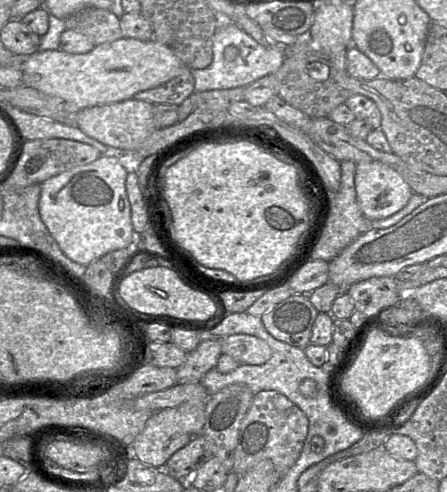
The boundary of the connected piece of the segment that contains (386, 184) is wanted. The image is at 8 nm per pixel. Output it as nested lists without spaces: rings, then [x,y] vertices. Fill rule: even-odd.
[[[379,162],[356,164],[354,182],[357,203],[368,221],[397,213],[413,194],[397,171]]]

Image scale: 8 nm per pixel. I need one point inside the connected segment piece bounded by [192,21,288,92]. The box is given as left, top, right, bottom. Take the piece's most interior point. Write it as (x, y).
(238, 60)

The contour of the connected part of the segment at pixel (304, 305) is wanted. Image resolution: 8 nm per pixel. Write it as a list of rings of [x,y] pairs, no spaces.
[[[294,294],[264,313],[261,320],[275,339],[304,349],[310,344],[318,313],[308,294]]]

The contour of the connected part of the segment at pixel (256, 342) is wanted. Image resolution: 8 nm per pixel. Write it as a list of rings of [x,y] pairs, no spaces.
[[[234,334],[221,339],[221,352],[240,364],[262,365],[272,356],[269,345],[262,339],[248,334]]]

